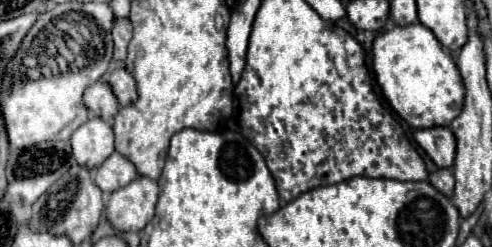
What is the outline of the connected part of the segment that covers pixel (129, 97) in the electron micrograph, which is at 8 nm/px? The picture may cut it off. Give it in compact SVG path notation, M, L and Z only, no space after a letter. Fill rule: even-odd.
M119 68L113 74L109 74L107 80L109 80L109 84L111 84L111 88L113 88L121 106L129 106L137 100L137 84L125 68Z

